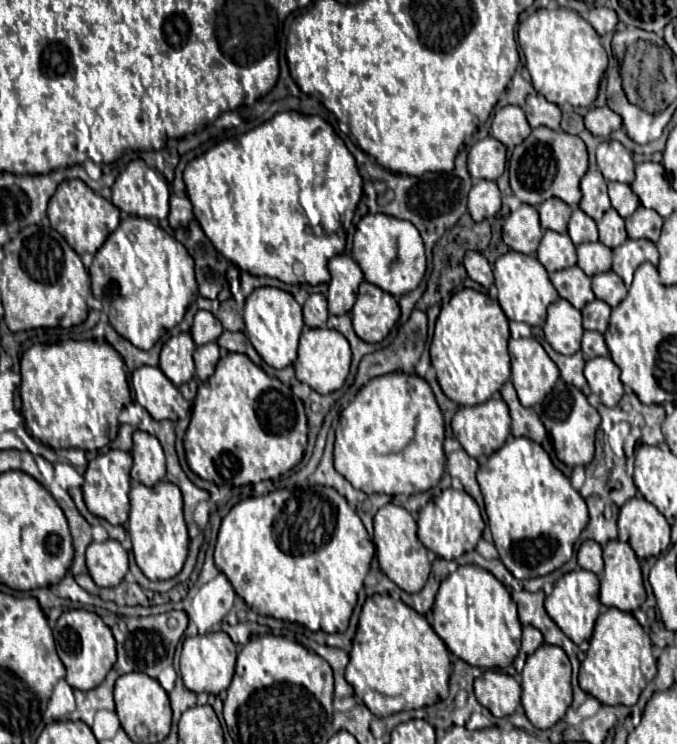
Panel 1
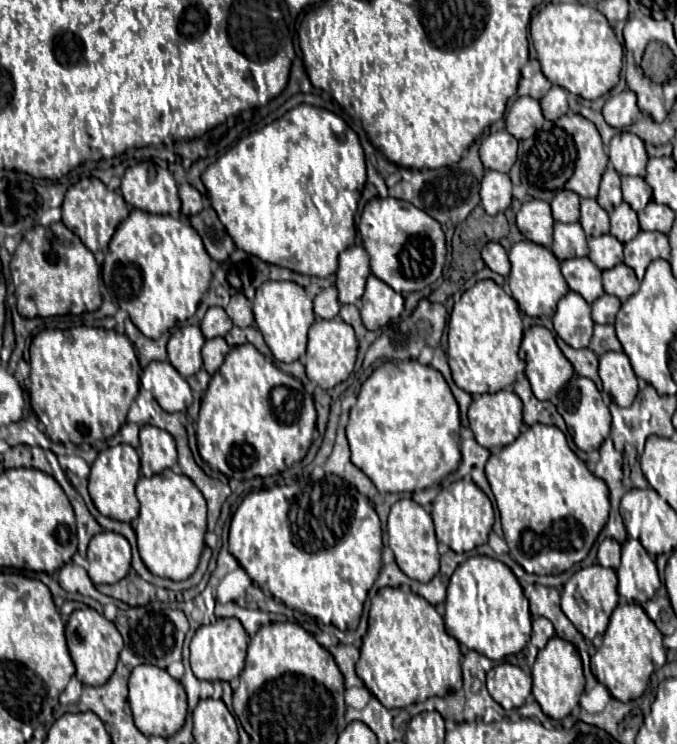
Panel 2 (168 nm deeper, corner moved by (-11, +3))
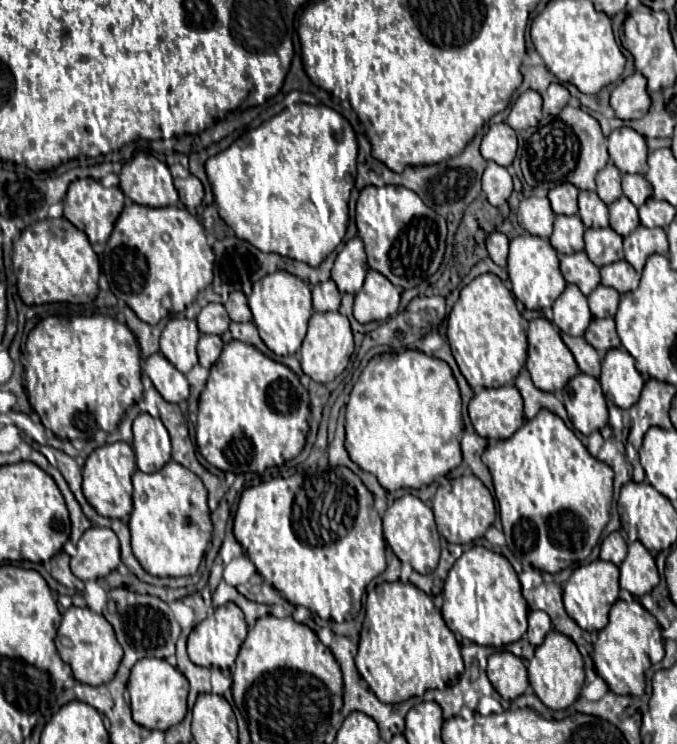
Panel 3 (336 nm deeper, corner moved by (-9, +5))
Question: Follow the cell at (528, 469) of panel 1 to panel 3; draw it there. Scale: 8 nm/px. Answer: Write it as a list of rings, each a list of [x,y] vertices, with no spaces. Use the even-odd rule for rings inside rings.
[[[542,408],[530,422],[518,428],[514,436],[492,442],[482,454],[482,462],[490,468],[508,548],[518,560],[526,560],[542,572],[556,574],[590,556],[610,520],[614,472],[586,450],[560,416]]]

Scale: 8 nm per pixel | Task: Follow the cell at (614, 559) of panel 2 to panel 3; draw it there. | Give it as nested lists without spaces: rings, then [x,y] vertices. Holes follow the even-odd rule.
[[[612,532],[602,540],[600,558],[608,560],[608,562],[614,562],[616,566],[622,564],[622,560],[626,558],[626,542],[624,542],[620,532]]]

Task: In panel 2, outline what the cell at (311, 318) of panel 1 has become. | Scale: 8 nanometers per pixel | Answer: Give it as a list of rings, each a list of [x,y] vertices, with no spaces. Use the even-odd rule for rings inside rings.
[[[330,286],[320,290],[314,298],[314,314],[324,320],[332,320],[338,316],[338,312],[340,312],[340,302],[338,302],[336,288]]]

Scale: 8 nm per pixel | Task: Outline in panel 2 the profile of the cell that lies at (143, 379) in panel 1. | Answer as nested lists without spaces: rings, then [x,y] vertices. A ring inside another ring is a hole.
[[[150,362],[142,372],[142,386],[144,390],[150,390],[156,398],[156,402],[166,412],[186,412],[192,404],[192,390],[186,384],[186,380],[176,372],[176,368],[170,362]]]

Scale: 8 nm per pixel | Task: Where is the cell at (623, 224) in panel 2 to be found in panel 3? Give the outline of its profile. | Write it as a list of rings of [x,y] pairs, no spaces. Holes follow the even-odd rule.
[[[620,196],[608,208],[610,208],[610,226],[620,236],[628,236],[632,230],[636,230],[640,226],[638,210],[636,210],[636,206],[626,196]]]

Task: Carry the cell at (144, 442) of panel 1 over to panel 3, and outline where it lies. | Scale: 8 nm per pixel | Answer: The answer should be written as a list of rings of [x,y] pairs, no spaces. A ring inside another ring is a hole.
[[[140,414],[132,424],[132,432],[136,466],[142,472],[160,470],[170,460],[170,438],[164,424],[150,414]]]

